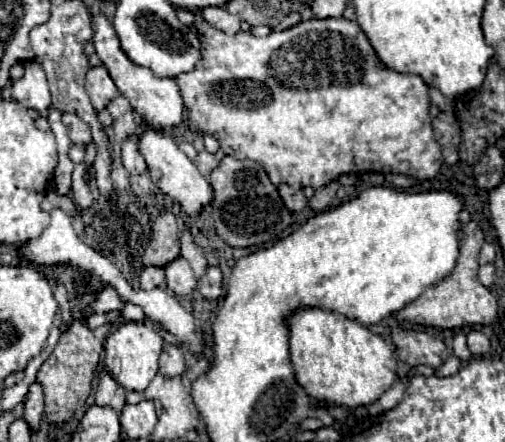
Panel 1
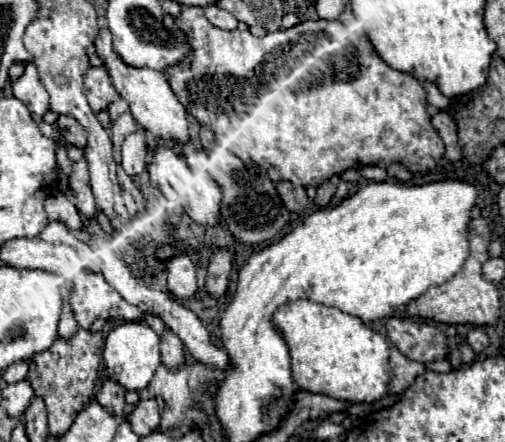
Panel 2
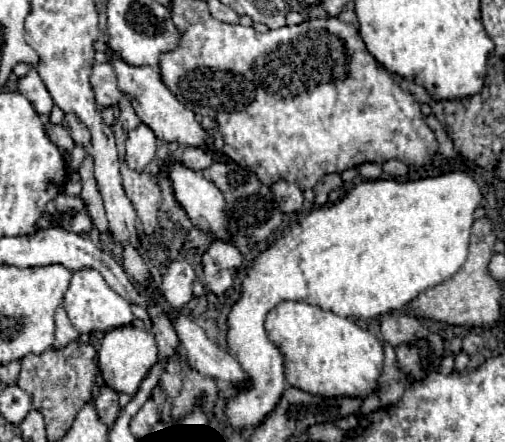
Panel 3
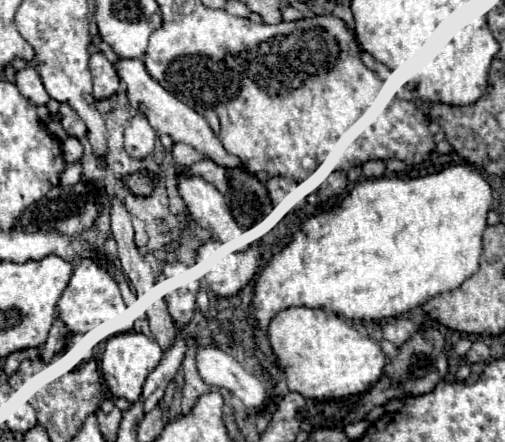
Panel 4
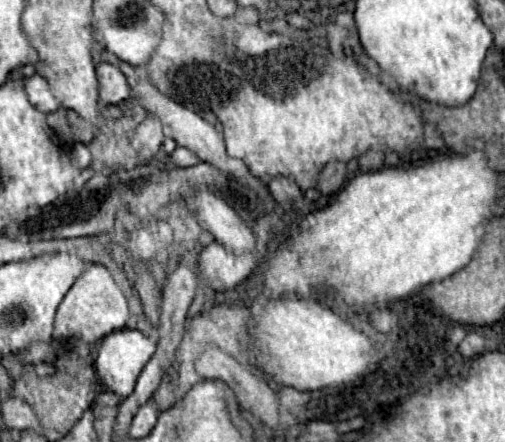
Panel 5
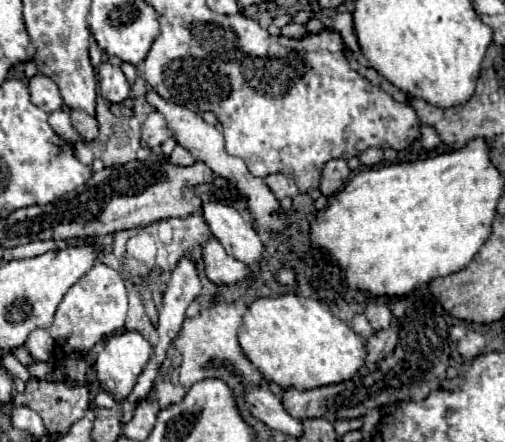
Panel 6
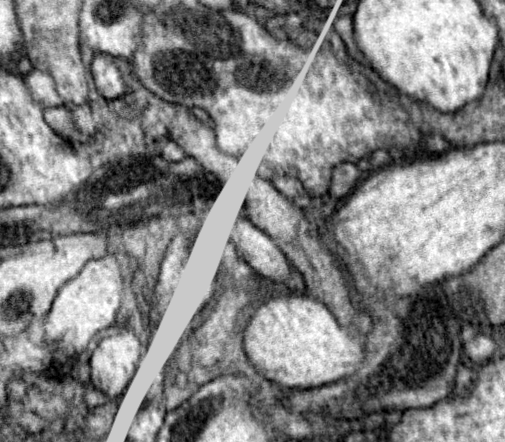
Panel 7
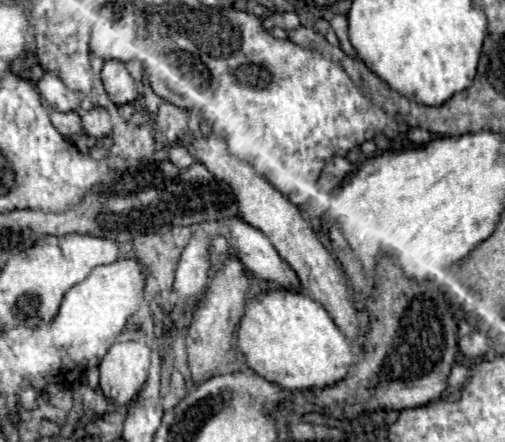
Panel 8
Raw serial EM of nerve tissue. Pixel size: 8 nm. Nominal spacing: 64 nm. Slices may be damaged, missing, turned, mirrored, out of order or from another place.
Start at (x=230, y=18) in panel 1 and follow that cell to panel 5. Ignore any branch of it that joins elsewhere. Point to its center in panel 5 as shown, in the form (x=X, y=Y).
(x=221, y=6)

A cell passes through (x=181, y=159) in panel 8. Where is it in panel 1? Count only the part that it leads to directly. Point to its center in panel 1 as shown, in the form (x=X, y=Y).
(x=206, y=162)

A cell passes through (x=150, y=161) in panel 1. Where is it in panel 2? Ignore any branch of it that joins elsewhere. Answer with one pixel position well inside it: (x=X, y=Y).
(x=201, y=196)

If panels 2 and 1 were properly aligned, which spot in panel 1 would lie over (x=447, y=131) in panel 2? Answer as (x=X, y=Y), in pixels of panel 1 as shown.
(x=444, y=133)

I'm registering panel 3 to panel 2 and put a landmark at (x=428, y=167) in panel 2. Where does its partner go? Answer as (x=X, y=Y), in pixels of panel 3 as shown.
(x=425, y=169)

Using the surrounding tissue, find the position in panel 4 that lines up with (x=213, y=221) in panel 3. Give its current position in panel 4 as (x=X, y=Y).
(x=211, y=218)

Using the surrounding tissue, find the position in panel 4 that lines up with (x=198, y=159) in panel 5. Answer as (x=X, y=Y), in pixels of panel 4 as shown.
(x=195, y=156)

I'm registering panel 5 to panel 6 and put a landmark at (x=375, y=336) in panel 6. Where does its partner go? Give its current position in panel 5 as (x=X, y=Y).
(x=375, y=336)

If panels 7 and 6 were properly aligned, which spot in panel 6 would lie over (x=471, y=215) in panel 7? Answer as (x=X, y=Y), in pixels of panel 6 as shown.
(x=462, y=210)

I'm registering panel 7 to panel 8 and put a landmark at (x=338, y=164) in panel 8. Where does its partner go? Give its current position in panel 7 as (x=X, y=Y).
(x=349, y=171)

